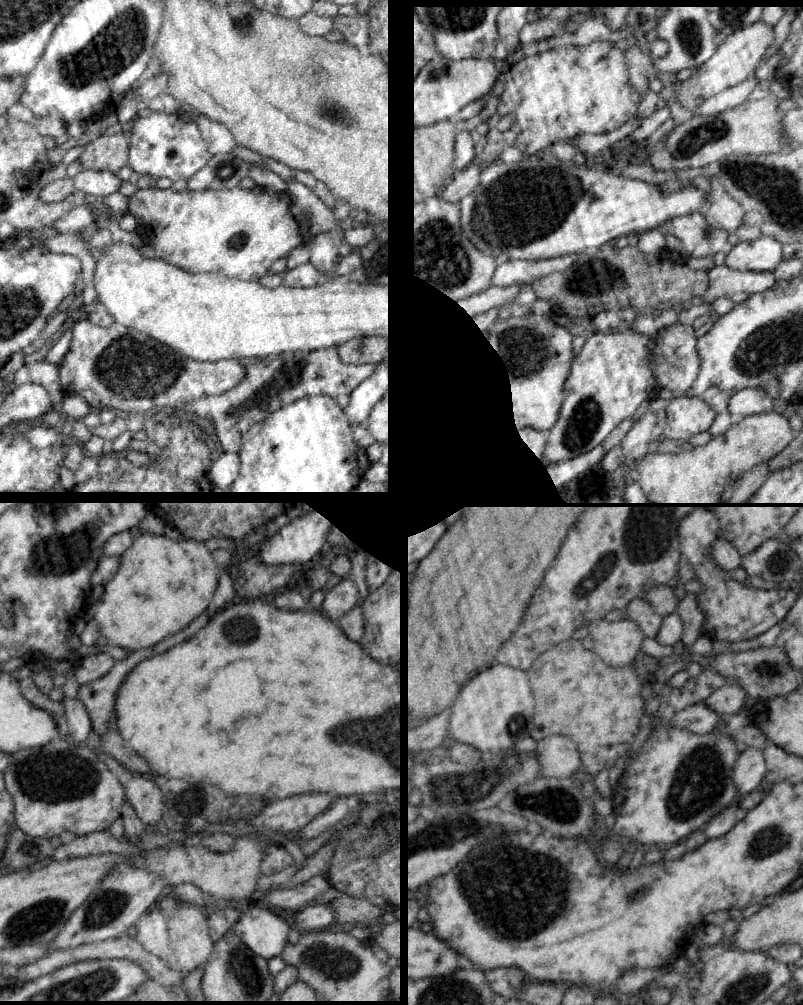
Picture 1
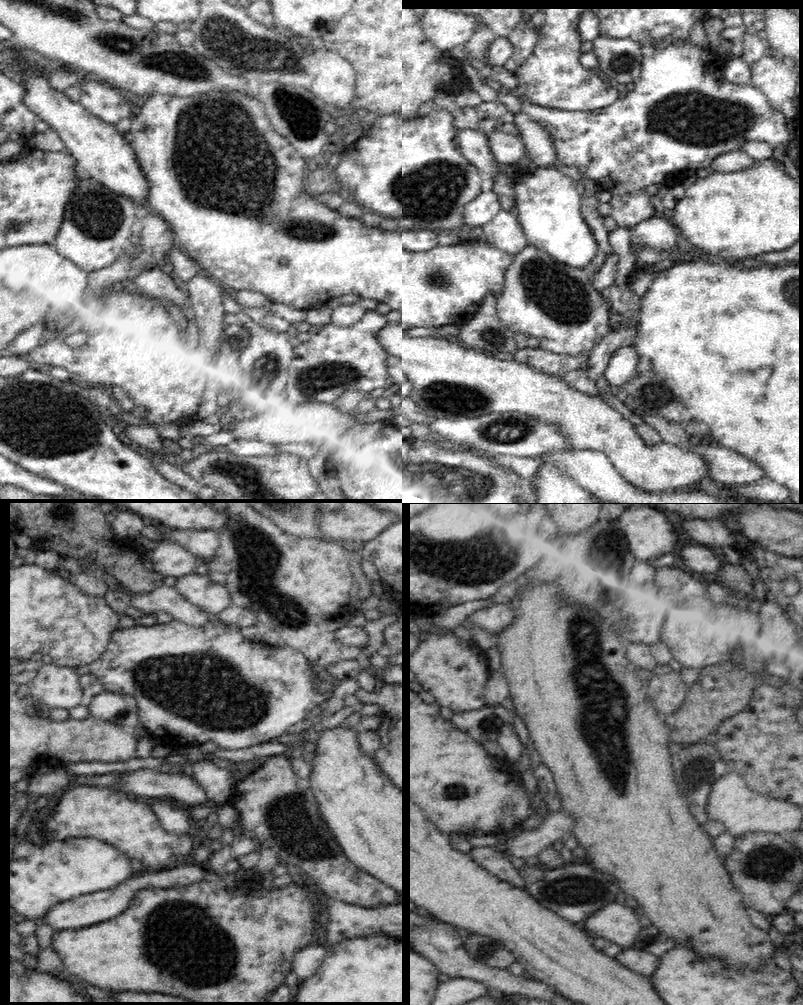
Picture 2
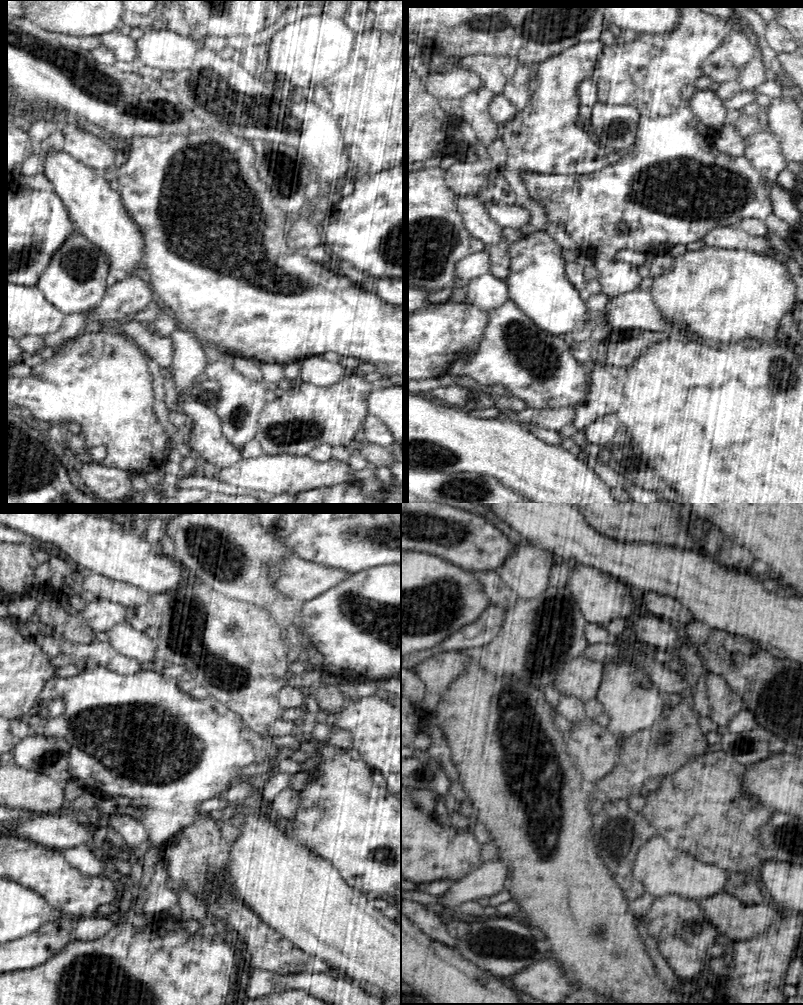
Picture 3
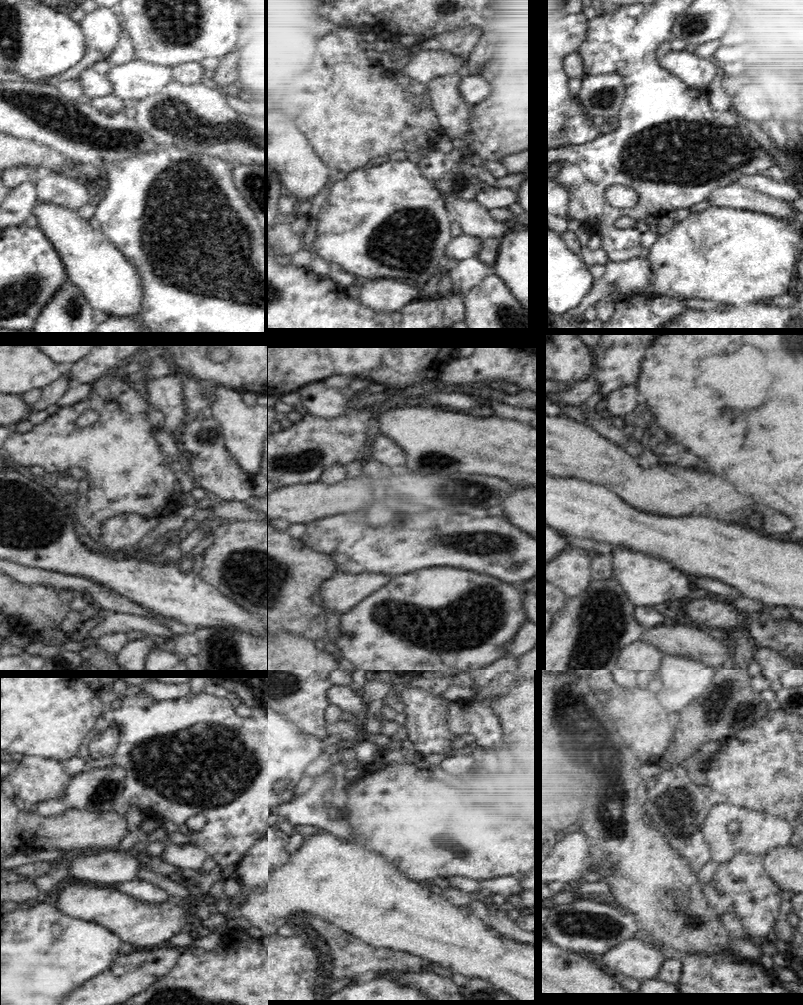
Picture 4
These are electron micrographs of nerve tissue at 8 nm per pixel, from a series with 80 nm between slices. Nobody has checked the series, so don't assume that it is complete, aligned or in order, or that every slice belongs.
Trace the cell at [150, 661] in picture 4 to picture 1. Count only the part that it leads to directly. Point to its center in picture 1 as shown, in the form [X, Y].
[763, 254]

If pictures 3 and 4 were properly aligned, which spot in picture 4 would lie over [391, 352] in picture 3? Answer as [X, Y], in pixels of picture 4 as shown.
[390, 370]

